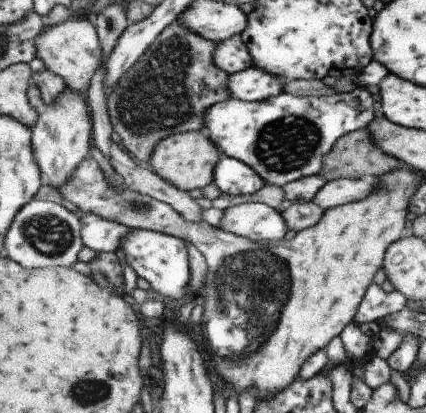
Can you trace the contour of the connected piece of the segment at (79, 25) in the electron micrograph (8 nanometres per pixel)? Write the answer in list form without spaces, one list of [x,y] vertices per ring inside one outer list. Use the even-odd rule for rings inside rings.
[[[73,17],[52,25],[35,39],[35,49],[37,49],[37,58],[44,63],[45,68],[63,77],[66,84],[77,93],[87,93],[91,79],[101,69],[105,57],[99,43],[96,25],[84,17]]]

